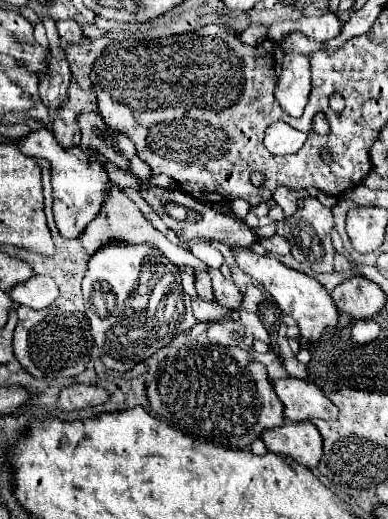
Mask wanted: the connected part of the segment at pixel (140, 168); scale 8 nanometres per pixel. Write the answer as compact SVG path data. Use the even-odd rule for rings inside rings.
M82 113L80 131L82 131L80 147L84 149L86 157L90 157L88 149L94 147L98 153L110 159L116 167L126 169L142 179L152 177L150 167L144 165L142 159L136 155L136 147L132 145L132 141L126 135L112 131L98 113Z

